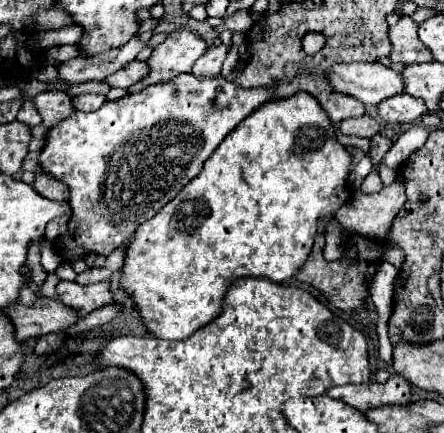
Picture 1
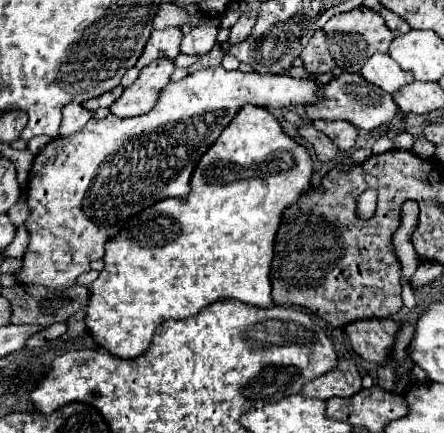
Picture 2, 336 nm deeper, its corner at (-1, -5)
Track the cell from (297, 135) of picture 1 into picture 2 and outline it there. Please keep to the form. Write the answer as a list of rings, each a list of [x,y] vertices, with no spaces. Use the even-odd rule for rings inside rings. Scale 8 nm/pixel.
[[[241,107],[221,139],[199,159],[187,199],[163,199],[143,209],[105,243],[105,269],[89,287],[91,297],[85,313],[85,325],[95,343],[119,359],[135,359],[147,351],[155,329],[167,319],[195,317],[205,305],[223,299],[237,299],[255,307],[273,305],[269,287],[273,239],[283,209],[311,187],[311,175],[313,161],[307,149],[291,141],[267,109]]]

